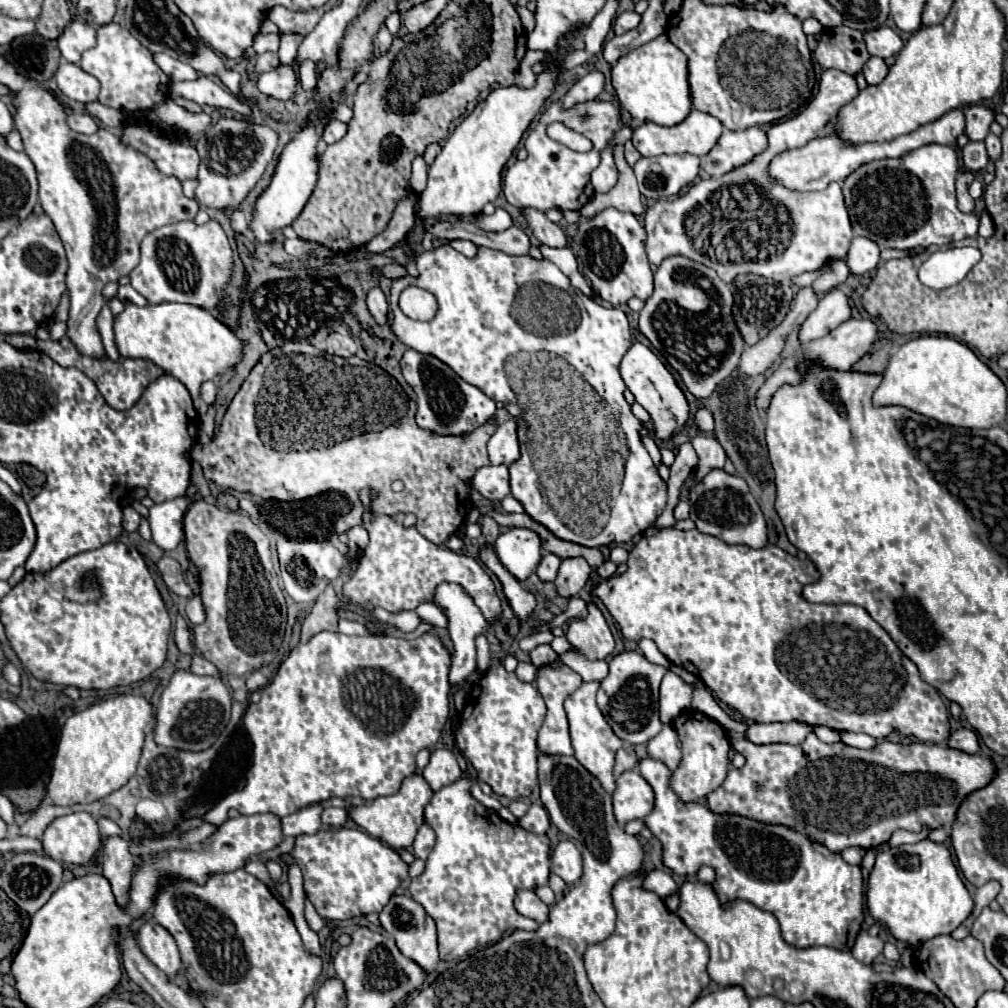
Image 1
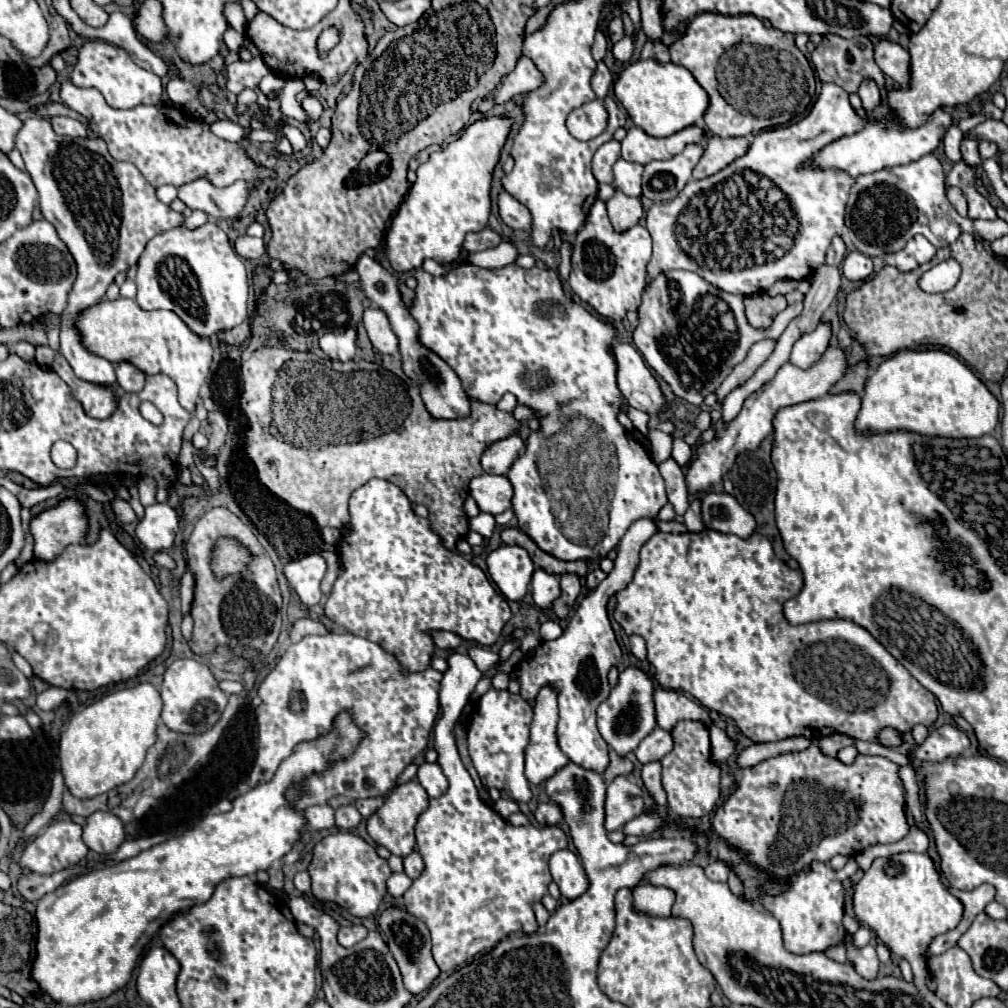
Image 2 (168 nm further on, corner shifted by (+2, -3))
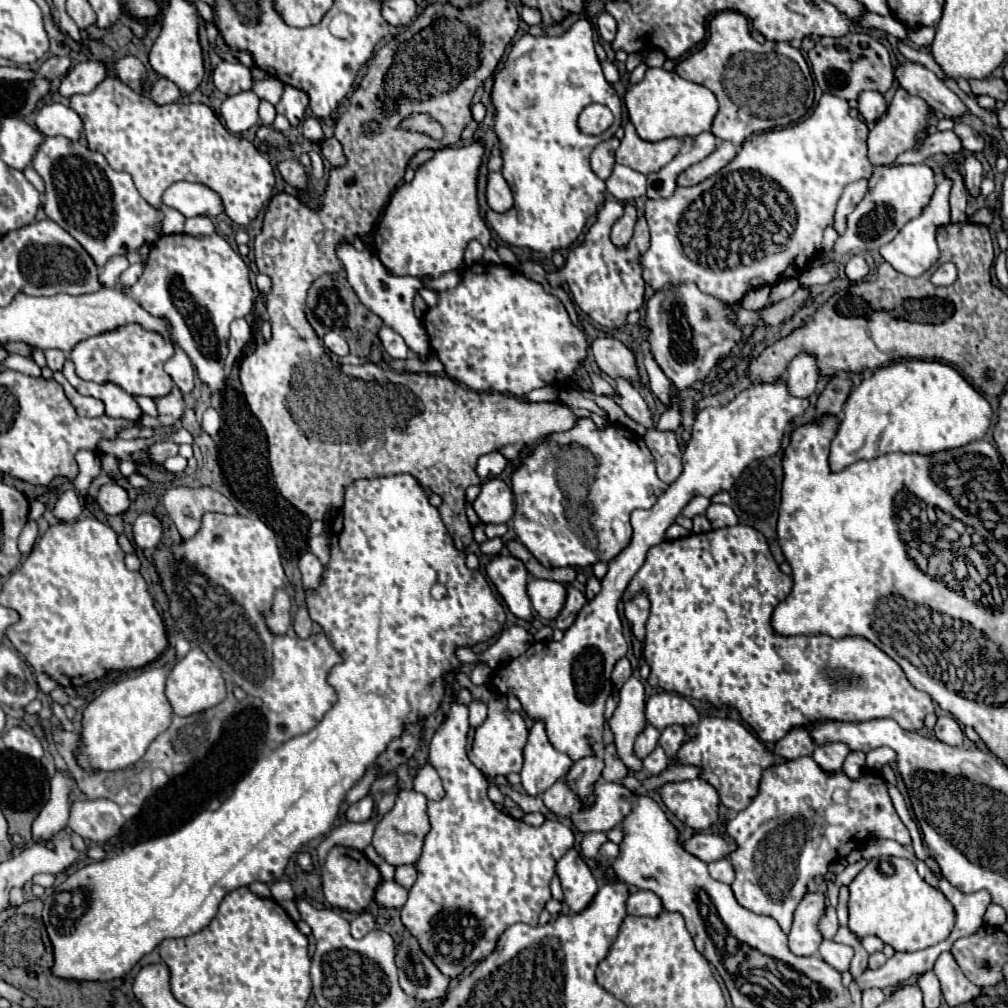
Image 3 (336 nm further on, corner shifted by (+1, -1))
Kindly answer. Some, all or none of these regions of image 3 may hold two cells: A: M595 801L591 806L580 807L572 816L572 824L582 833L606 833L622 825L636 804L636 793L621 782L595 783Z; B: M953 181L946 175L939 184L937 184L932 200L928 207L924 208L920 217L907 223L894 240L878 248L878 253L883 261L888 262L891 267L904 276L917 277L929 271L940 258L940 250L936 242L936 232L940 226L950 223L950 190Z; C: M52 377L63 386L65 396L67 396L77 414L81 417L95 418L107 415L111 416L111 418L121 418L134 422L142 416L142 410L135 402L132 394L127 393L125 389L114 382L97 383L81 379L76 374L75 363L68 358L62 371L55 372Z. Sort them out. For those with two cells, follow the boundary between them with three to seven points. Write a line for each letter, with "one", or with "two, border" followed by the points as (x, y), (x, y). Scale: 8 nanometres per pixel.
A: one
B: one
C: two, border (62, 371), (62, 375), (81, 394), (97, 397), (104, 406), (105, 414)

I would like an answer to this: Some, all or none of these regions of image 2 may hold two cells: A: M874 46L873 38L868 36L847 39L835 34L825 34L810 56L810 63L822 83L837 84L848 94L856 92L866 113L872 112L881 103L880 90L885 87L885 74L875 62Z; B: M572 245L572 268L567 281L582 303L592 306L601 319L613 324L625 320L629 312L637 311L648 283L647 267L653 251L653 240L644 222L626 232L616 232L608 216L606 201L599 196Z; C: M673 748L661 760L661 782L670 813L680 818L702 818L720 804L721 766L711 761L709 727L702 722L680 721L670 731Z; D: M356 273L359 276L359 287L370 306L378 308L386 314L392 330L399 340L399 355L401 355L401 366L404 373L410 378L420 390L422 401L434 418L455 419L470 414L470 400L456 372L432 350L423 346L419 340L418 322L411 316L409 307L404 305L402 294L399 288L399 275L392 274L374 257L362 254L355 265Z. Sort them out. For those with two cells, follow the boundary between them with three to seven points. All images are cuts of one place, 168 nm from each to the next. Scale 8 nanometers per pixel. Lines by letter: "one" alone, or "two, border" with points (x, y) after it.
A: two, border (880, 89), (871, 79), (866, 78), (858, 86), (857, 93)
B: one
C: one
D: one

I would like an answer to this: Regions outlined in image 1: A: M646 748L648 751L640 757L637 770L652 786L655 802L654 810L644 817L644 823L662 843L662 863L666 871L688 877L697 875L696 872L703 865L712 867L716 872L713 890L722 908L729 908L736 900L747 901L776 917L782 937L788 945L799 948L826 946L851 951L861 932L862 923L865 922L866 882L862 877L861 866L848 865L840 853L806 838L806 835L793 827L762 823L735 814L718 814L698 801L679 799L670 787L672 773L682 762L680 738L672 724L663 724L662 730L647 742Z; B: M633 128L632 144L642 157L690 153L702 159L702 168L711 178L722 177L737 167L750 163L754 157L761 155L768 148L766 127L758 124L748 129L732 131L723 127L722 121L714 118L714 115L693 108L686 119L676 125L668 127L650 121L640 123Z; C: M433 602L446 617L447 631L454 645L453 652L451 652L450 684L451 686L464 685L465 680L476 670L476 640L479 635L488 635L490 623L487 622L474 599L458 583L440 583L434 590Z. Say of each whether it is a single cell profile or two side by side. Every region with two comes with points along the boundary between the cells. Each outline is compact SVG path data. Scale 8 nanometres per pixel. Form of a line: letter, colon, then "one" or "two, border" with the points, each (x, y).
A: two, border (645, 755), (660, 760), (672, 771)
B: two, border (724, 127), (717, 141), (701, 158)
C: one

